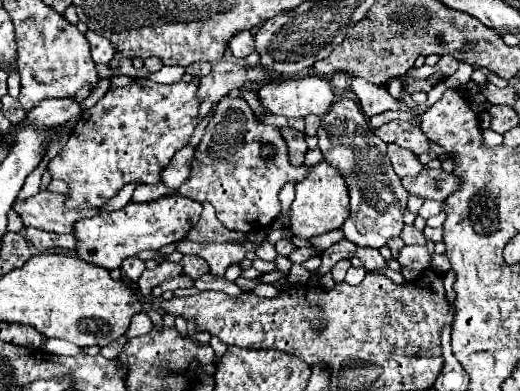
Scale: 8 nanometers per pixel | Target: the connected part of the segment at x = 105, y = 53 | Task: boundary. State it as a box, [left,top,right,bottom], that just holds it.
[85,30,117,66]

